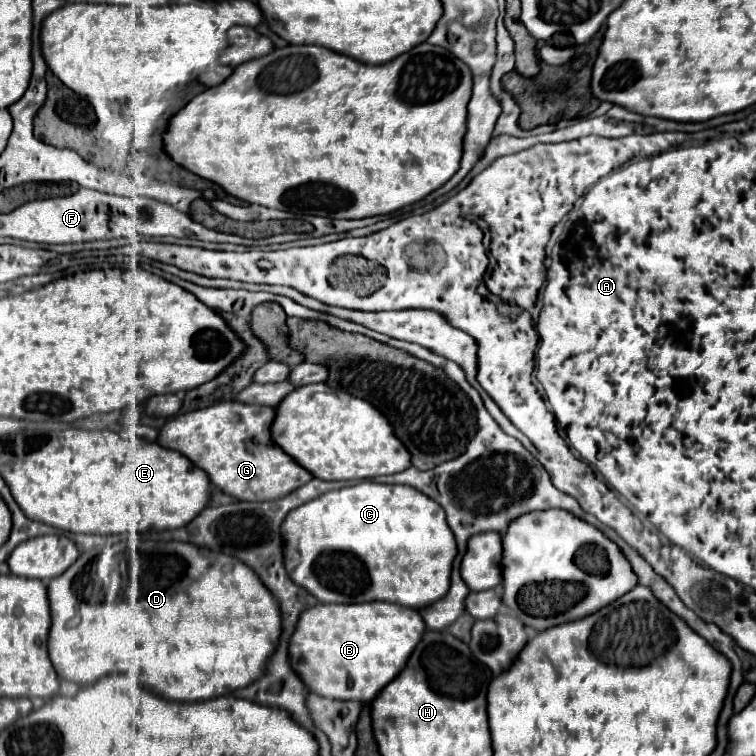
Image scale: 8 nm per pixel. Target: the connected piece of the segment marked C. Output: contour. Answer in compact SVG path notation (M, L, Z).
M363 481L363 483L353 485L353 487L329 491L323 497L317 497L315 501L309 501L307 505L301 505L299 509L293 509L285 517L281 531L283 531L283 565L287 569L287 575L291 577L291 581L295 581L295 585L301 585L309 593L313 593L313 597L317 597L321 603L389 601L389 603L399 603L399 605L405 605L405 607L421 609L421 607L427 607L427 605L439 601L449 591L451 565L453 565L453 559L457 555L455 537L453 537L453 533L451 533L451 529L445 521L443 507L439 503L435 503L433 499L429 499L425 493L421 493L417 489L411 489L409 485L381 485L381 483Z

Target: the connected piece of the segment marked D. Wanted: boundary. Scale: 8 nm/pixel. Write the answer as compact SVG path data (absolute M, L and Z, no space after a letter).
M145 541L141 549L137 551L137 565L131 563L129 551L113 551L113 545L109 547L93 547L79 555L75 565L71 565L65 573L51 579L47 583L47 597L51 605L51 633L47 637L47 653L51 653L51 663L55 665L55 671L59 673L59 679L73 681L77 685L91 685L97 679L111 675L111 673L127 673L139 679L147 689L153 693L173 699L173 701L203 701L213 699L221 695L229 695L235 689L251 685L255 679L263 675L263 665L269 659L269 655L277 647L277 639L281 633L281 619L279 619L279 605L275 597L267 591L267 587L259 581L259 577L251 571L251 567L243 565L239 559L229 557L225 553L215 553L209 549L197 549L191 543L181 541Z

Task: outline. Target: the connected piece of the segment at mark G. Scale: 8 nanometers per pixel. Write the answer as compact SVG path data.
M223 401L185 415L175 415L163 425L157 441L191 459L193 465L203 469L209 481L223 493L239 501L271 501L313 479L309 471L299 467L271 441L269 425L273 417L275 409L271 407Z

